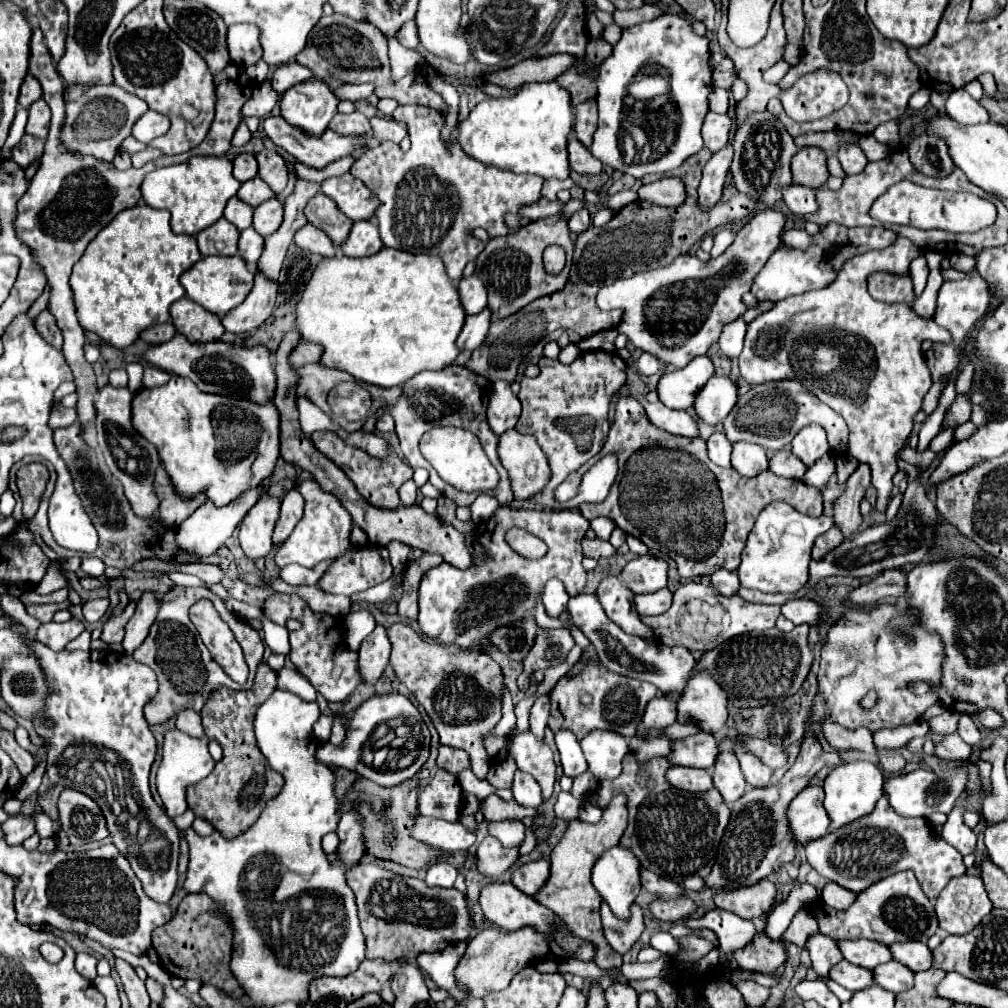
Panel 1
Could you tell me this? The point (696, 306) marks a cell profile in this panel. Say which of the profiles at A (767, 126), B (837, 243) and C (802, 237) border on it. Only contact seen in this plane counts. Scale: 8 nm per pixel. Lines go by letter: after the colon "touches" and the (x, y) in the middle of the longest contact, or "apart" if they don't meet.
A: touches (766, 207)
B: touches (763, 266)
C: touches (779, 237)

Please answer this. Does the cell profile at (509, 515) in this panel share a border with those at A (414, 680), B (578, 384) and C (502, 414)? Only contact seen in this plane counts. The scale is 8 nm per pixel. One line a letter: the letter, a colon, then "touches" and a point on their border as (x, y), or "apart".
A: touches (450, 645)
B: touches (561, 509)
C: apart

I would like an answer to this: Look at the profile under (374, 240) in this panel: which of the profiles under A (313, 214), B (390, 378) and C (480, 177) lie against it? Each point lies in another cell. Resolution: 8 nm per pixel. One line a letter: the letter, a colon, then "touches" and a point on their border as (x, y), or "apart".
A: touches (348, 234)
B: touches (365, 255)
C: touches (379, 233)

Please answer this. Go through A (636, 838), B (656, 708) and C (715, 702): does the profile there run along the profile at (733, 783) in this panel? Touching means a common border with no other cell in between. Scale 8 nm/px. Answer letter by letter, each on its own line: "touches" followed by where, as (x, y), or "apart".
A: touches (721, 796)
B: apart
C: apart

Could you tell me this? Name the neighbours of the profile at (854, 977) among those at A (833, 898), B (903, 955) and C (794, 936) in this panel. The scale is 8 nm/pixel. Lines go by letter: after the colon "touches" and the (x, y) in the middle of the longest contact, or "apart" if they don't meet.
A: apart
B: apart
C: apart

